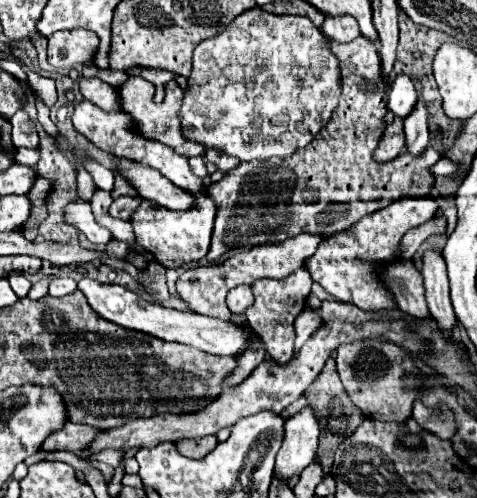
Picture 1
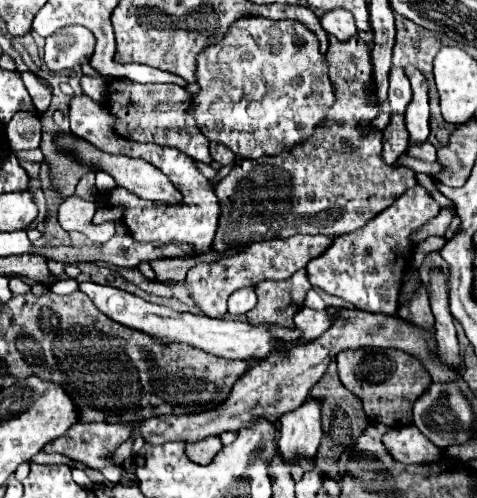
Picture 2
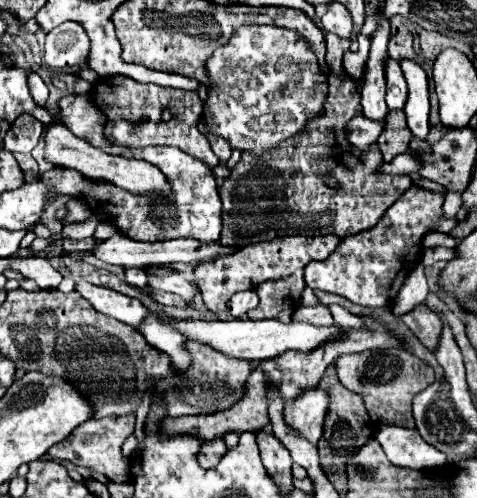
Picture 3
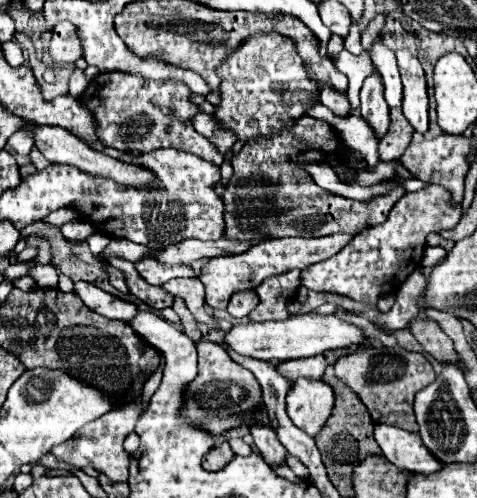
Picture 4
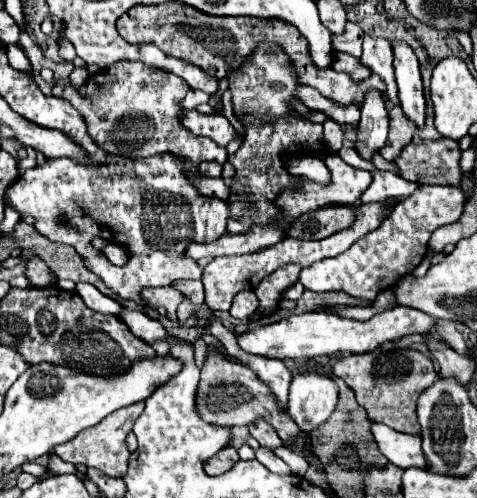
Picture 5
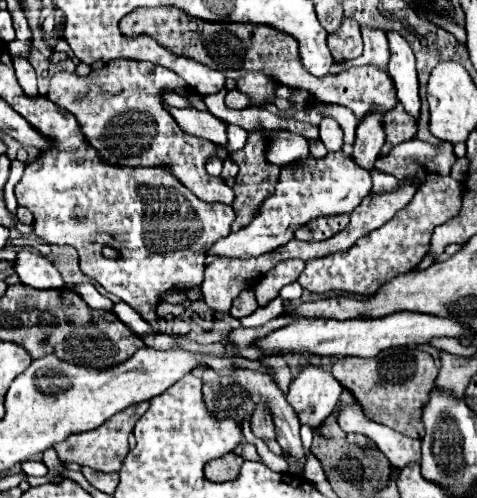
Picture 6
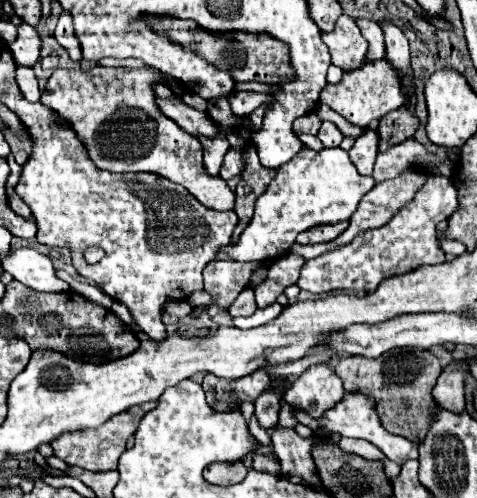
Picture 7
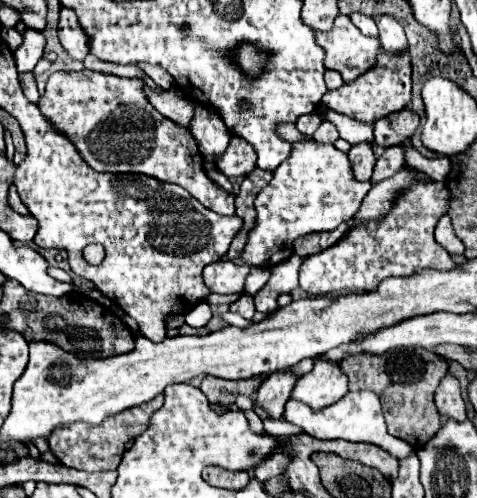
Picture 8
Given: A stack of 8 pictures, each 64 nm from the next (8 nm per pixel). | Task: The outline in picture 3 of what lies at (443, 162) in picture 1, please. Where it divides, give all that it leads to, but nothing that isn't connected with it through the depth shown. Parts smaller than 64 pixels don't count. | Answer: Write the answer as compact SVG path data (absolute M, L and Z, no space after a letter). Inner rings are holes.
M404 152L400 156L396 156L390 164L382 164L380 172L386 174L412 174L412 172L420 172L422 164L416 156L410 156L410 152Z

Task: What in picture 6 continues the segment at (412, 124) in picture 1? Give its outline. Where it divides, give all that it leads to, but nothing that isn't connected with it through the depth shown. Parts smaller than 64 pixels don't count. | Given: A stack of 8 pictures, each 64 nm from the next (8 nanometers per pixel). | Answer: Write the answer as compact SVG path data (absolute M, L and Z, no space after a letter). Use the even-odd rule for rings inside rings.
M388 32L390 42L390 66L388 74L396 84L396 94L404 110L418 118L420 116L420 88L416 74L416 58L410 44L396 32Z

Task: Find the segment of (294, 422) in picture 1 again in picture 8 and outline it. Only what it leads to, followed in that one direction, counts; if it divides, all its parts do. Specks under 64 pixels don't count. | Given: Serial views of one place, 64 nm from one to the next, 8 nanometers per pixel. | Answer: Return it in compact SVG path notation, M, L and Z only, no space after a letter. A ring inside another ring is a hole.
M316 360L314 368L296 380L290 398L308 404L314 412L332 406L348 392L348 380L338 364Z

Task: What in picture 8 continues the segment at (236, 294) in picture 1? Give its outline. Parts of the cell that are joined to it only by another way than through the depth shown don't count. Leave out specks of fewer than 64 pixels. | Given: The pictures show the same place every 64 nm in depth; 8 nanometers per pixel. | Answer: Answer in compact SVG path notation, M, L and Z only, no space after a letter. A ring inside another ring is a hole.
M244 294L244 296L240 296L236 302L232 302L230 304L230 312L236 312L236 314L240 314L242 318L252 318L254 316L254 312L256 312L256 308L254 308L254 298L250 296L250 294Z

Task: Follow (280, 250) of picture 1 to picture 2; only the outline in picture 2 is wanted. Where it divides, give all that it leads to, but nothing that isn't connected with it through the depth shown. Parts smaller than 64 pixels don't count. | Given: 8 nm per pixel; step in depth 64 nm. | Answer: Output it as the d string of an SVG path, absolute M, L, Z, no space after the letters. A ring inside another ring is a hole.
M296 234L296 236L290 236L286 240L272 238L272 240L264 240L264 242L254 242L238 254L226 256L222 260L210 262L210 264L206 264L206 262L196 264L194 268L188 270L184 286L190 294L190 298L196 302L196 306L204 314L208 314L212 318L224 318L226 316L226 300L234 290L244 288L244 286L256 286L258 282L268 280L268 278L270 280L290 278L294 272L306 268L308 260L322 254L324 248L328 248L328 244L332 240L334 238L330 238L330 236L302 236L302 234Z

